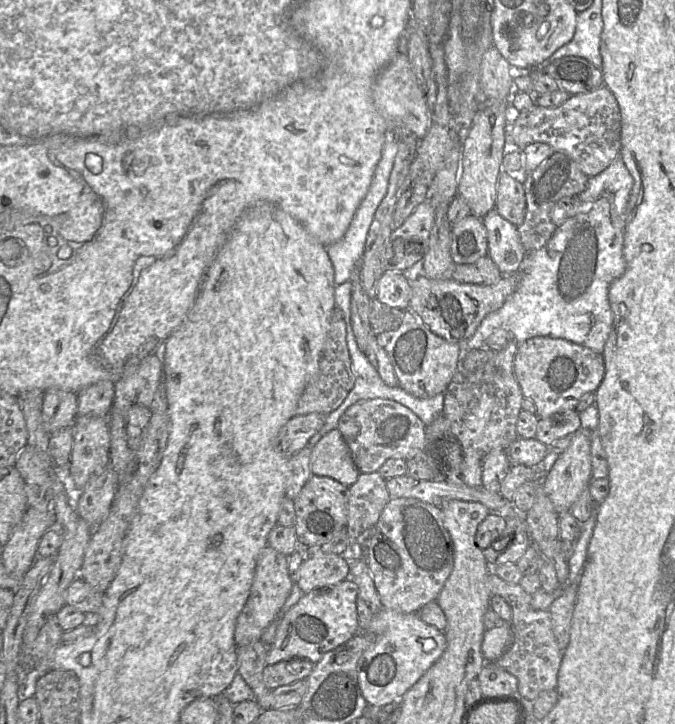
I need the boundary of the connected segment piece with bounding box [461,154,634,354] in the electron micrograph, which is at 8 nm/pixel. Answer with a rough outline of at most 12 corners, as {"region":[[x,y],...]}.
{"region":[[621,154],[527,252],[496,330],[603,353],[634,184]]}

